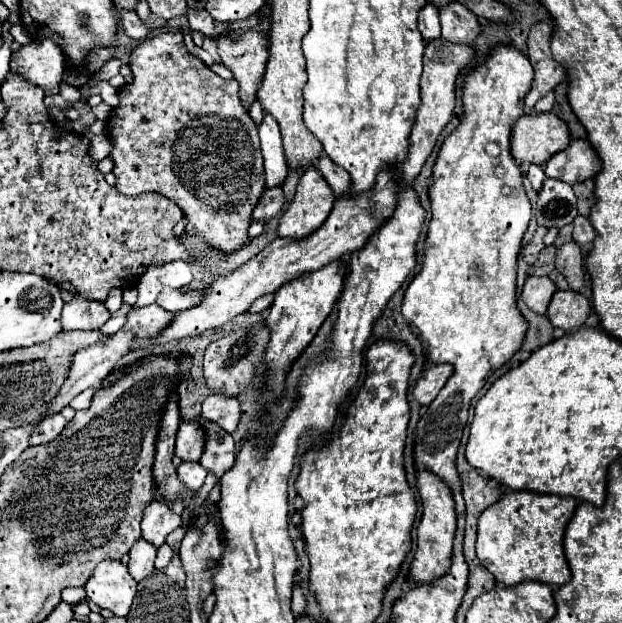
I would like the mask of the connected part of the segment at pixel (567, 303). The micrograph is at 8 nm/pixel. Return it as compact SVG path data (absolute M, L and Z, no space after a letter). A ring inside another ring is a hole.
M556 291L548 305L548 319L554 327L564 331L580 329L590 315L590 303L584 295L576 291Z

